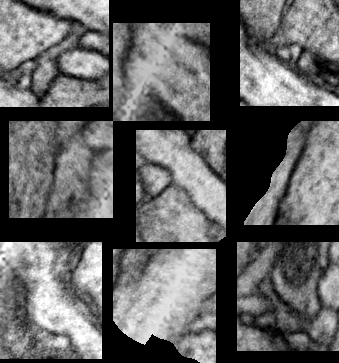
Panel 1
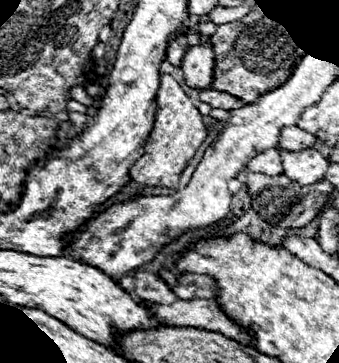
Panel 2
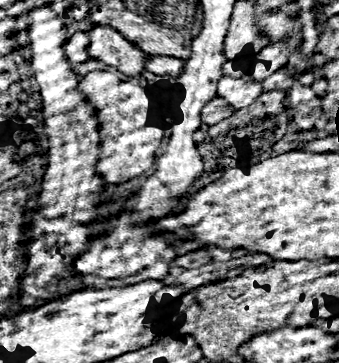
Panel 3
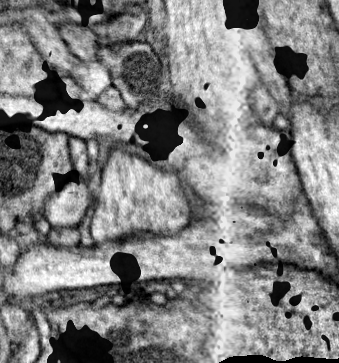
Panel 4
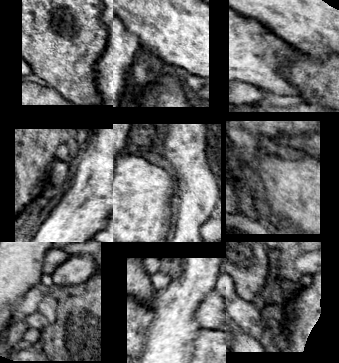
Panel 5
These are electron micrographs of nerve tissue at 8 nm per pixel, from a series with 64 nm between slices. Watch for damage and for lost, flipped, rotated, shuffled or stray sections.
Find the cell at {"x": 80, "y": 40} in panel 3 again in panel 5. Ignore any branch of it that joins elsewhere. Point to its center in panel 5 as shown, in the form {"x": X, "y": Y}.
{"x": 54, "y": 257}

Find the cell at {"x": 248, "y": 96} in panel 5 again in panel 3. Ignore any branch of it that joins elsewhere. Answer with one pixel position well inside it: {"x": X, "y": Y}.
{"x": 192, "y": 261}

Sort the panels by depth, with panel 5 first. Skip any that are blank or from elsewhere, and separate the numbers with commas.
5, 1, 2, 4, 3

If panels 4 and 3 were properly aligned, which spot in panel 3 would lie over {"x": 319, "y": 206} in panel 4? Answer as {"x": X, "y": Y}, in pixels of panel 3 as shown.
{"x": 91, "y": 299}

